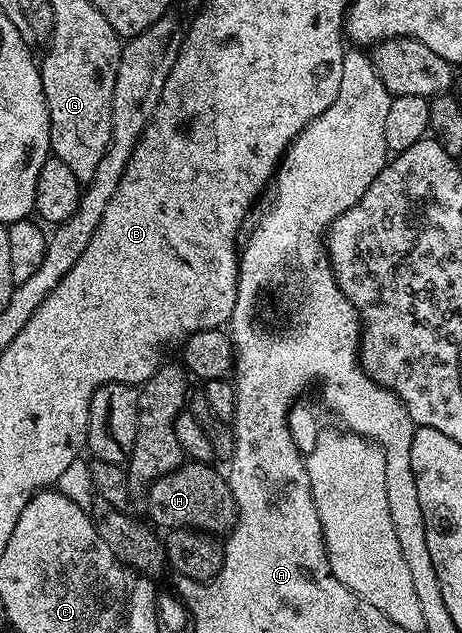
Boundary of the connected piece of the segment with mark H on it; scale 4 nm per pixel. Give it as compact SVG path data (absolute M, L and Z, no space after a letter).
M185 463L174 473L158 477L147 489L150 519L169 529L165 531L192 529L210 535L228 534L237 523L237 504L228 480L213 467L209 463Z

